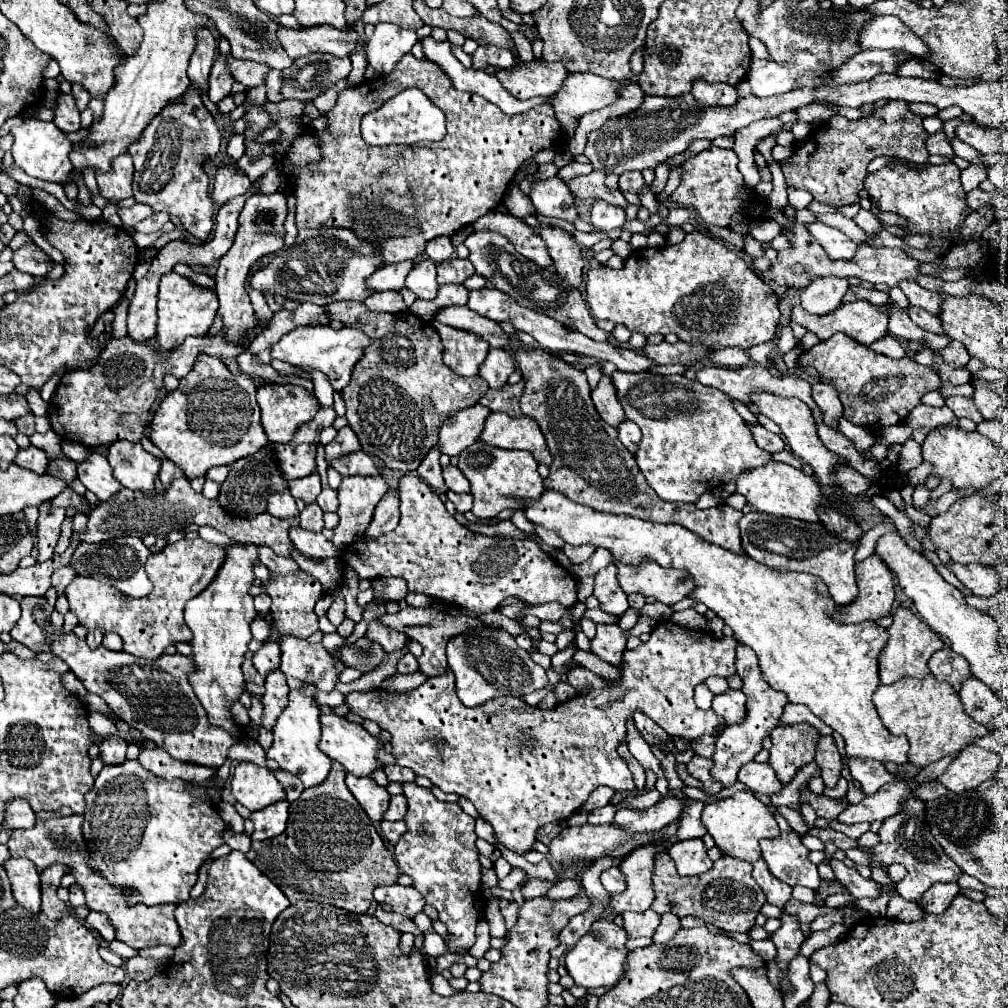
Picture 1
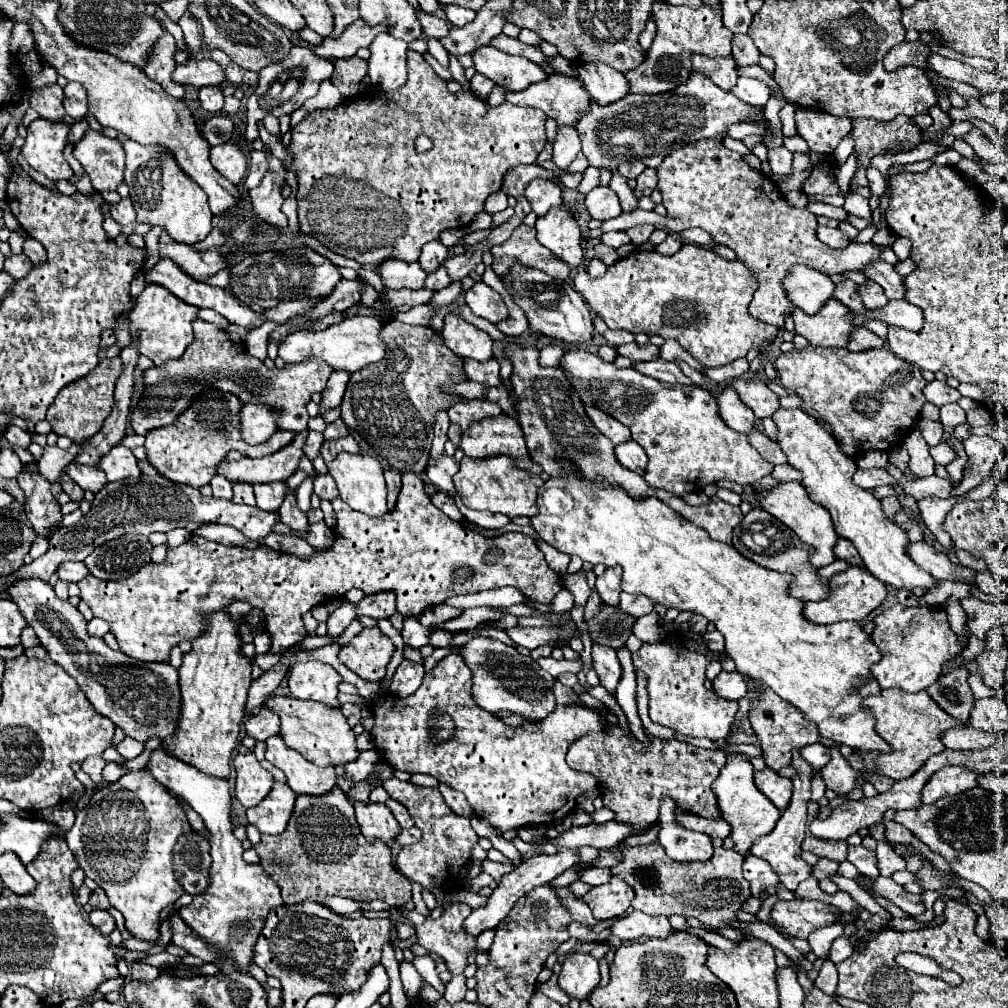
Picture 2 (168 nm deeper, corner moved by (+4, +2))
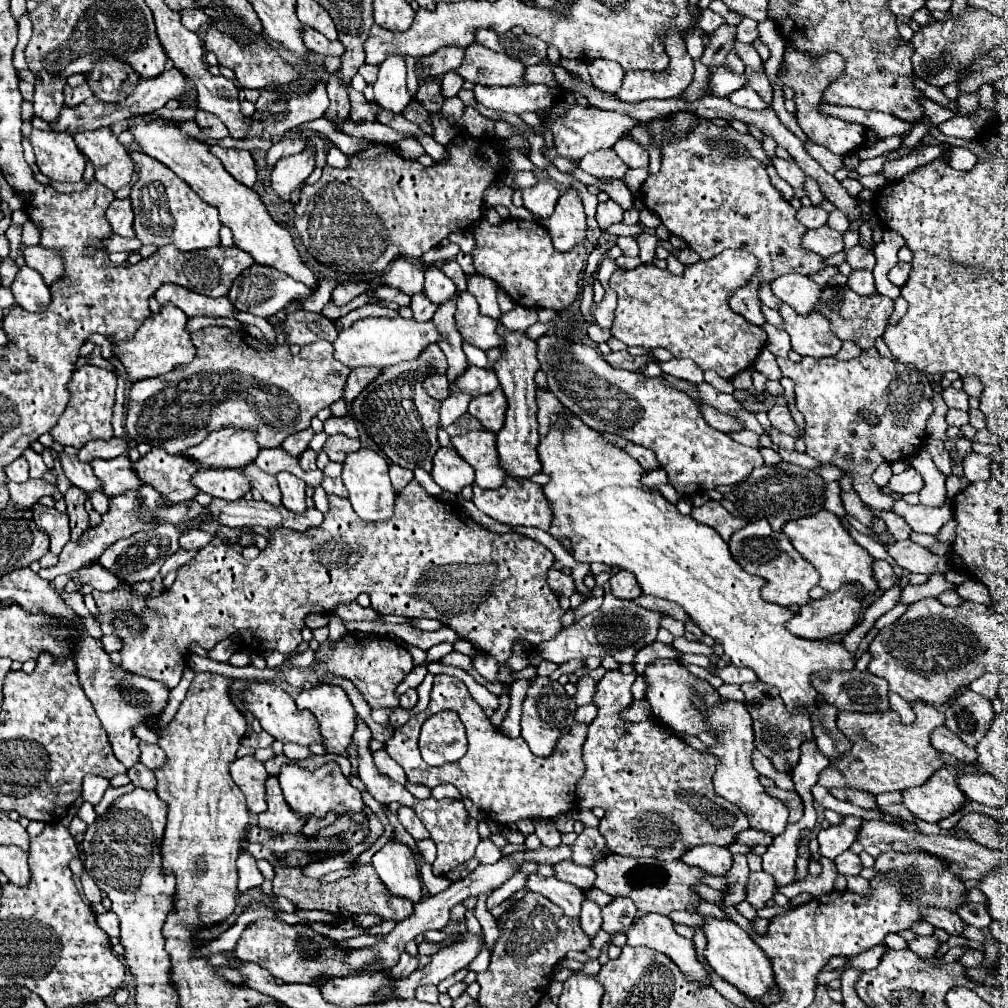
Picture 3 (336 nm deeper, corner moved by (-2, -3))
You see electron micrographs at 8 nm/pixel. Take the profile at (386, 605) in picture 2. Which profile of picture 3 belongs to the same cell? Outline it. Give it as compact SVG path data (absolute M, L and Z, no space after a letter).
M357 601L339 603L331 613L341 617L343 621L373 621L373 619L379 619L379 613L375 609L371 609L371 607L363 609Z

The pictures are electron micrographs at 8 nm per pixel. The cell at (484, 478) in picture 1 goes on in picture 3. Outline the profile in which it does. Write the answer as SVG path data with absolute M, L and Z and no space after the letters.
M507 479L505 485L495 491L483 491L481 487L473 485L473 503L479 511L483 511L491 519L505 523L505 525L523 525L523 527L537 527L537 529L547 531L551 525L551 519L553 519L549 501L545 499L541 487L535 485L533 481Z

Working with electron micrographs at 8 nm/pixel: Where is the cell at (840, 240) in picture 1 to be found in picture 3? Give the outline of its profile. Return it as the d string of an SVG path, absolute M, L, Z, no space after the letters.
M823 225L819 229L805 231L801 245L803 245L803 249L807 249L811 253L817 253L821 257L829 257L829 255L843 251L843 235L839 231L833 231L827 225Z

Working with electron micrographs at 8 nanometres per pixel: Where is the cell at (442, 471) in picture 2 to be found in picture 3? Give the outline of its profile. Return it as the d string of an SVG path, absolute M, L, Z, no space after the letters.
M441 447L433 457L431 475L443 491L459 493L465 485L471 485L475 473L463 459L459 459L459 455L453 449Z

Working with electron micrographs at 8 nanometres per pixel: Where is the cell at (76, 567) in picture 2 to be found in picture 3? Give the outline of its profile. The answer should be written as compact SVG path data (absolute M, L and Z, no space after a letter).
M99 563L91 567L81 567L79 575L81 575L81 583L87 583L97 591L115 591L123 585L123 581L117 575L111 575L111 571L103 569Z

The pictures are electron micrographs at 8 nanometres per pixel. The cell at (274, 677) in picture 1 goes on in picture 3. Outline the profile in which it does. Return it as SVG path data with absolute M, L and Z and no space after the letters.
M261 731L261 733L249 733L241 739L241 745L247 745L247 747L271 747L275 739L267 733L267 731Z

